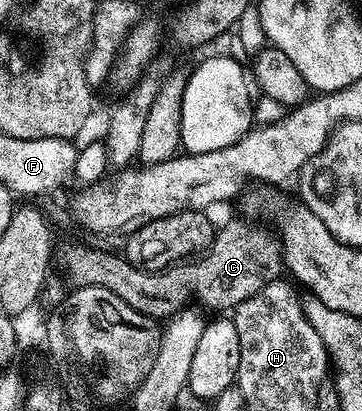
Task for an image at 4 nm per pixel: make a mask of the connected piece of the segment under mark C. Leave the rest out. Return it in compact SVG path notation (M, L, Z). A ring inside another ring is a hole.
M232 220L224 229L217 231L212 238L212 245L199 258L189 259L187 262L173 264L162 272L147 272L136 268L123 255L112 252L103 252L100 248L87 248L84 244L68 244L64 249L59 249L60 268L73 281L73 285L85 288L86 286L98 286L118 294L126 306L134 306L142 314L153 318L171 318L183 313L184 308L191 300L197 300L204 308L228 308L235 310L246 298L258 294L258 290L265 288L272 281L281 279L282 253L277 237L271 231L263 232L244 220Z

